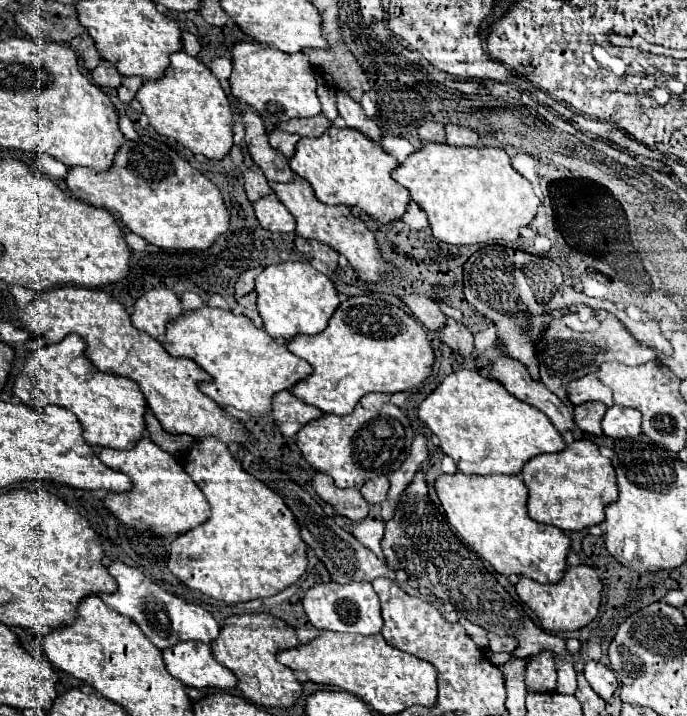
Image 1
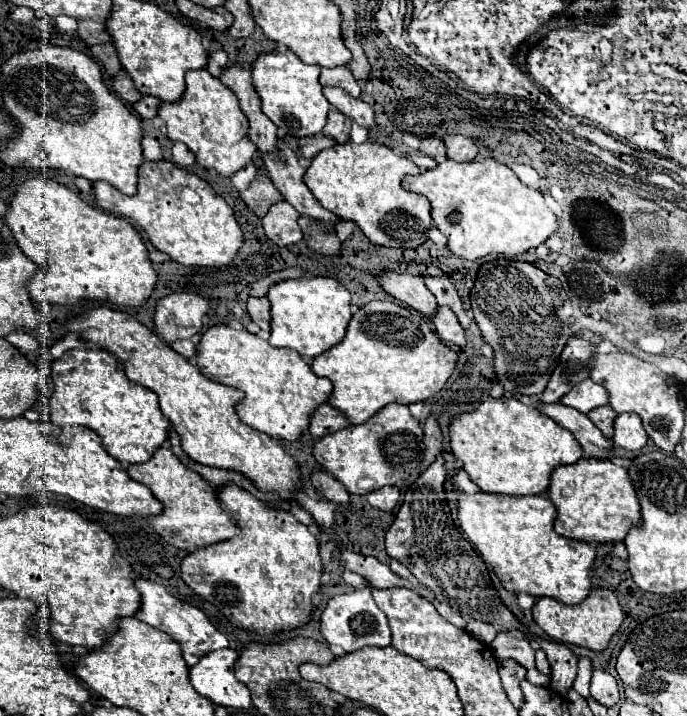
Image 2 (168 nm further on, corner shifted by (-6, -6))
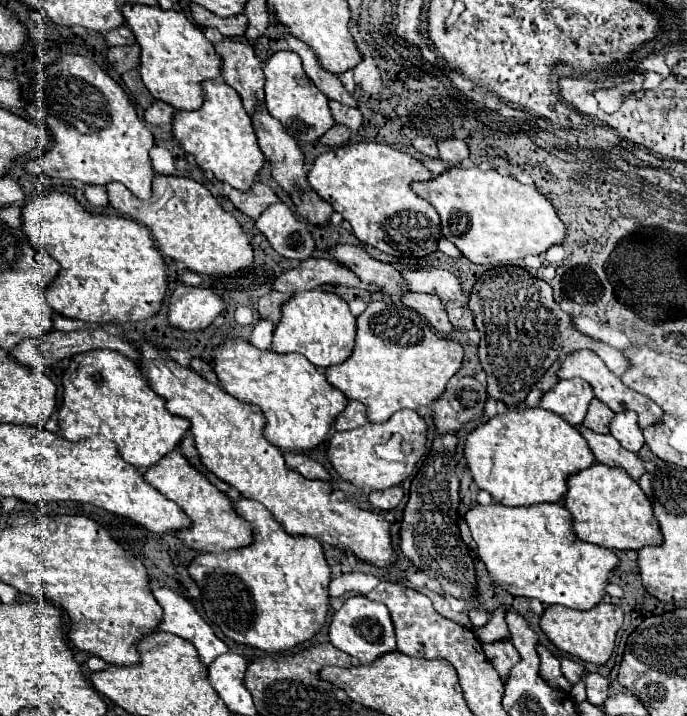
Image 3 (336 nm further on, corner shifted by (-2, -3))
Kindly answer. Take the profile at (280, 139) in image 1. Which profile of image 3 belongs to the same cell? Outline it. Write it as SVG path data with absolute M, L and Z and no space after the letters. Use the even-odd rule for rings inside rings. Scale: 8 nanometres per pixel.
M335 124L325 136L321 136L319 142L323 146L329 146L329 148L339 148L339 146L343 146L349 140L349 136L351 136L351 130L349 128L345 128L341 124Z

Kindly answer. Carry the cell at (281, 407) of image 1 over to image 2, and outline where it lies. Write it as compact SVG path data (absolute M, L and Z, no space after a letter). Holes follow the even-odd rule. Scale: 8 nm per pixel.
M325 403L325 405L321 405L321 407L313 413L311 425L309 425L309 433L311 433L315 439L321 439L323 435L335 433L335 431L345 429L345 427L349 427L349 425L351 425L349 419L345 419L345 415L343 415L339 409L335 409L335 407L331 407L329 403Z

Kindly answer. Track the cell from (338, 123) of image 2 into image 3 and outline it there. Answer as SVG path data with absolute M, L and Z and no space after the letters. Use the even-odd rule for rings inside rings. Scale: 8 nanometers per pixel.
M329 102L329 108L331 108L331 114L333 114L333 120L335 124L343 124L347 126L353 134L357 134L361 122L363 122L363 116L359 110L355 108L349 108L345 104L339 104L339 102Z

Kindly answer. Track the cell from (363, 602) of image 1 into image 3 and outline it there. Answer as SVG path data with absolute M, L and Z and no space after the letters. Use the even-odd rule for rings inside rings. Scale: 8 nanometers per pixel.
M351 596L343 602L343 606L339 610L333 612L331 624L329 624L329 642L335 648L339 648L339 650L347 652L349 656L357 658L361 664L369 664L377 656L397 648L389 610L383 604L373 602L365 596Z

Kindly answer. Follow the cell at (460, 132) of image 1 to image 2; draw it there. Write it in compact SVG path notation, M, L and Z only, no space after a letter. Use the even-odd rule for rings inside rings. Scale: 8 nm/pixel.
M447 135L443 141L447 147L447 157L457 161L457 163L469 163L477 157L477 145L469 137Z

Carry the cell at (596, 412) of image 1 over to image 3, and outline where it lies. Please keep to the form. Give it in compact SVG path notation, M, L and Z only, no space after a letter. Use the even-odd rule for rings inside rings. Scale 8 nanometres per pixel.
M595 398L595 400L589 404L589 410L587 410L587 416L585 416L583 424L585 424L587 428L599 432L599 434L607 434L613 416L615 416L615 414L613 414L603 402L599 402L599 400Z

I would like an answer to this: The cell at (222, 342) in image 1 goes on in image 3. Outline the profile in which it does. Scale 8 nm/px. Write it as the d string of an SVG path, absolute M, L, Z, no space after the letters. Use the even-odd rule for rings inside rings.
M225 338L213 348L213 370L225 392L237 400L257 404L267 420L263 434L281 450L311 450L329 438L331 422L345 408L347 398L325 380L325 374L305 356L259 350L243 338Z

